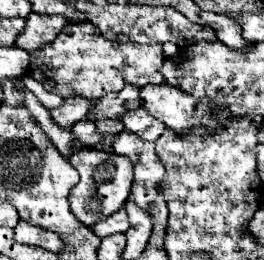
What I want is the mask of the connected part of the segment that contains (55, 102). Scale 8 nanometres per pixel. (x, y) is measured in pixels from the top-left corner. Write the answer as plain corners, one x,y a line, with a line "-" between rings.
24,75
24,77
22,77
22,81
24,81
26,89
30,89
30,91
38,97
38,101
40,101
48,111
52,111
52,109
56,109
56,107
60,107
60,105
64,103
64,99
62,99
62,97
58,97
58,95
54,95
54,93
48,93
48,91
44,89
44,85
40,85
36,79
32,79
32,77

